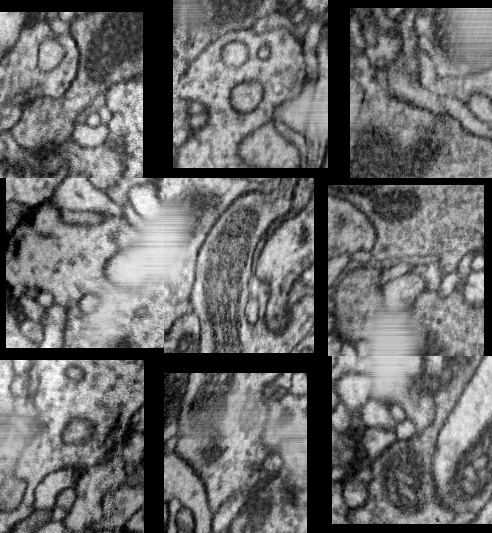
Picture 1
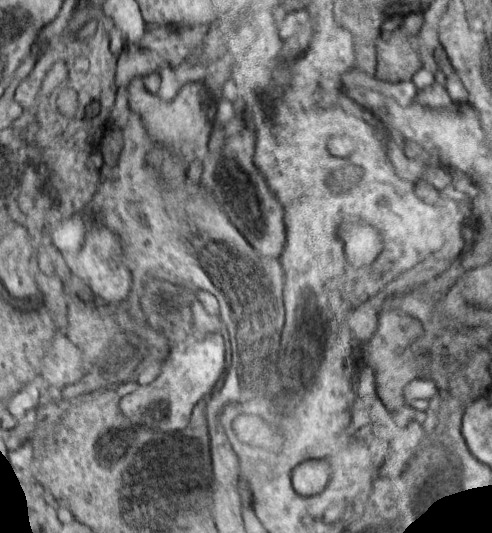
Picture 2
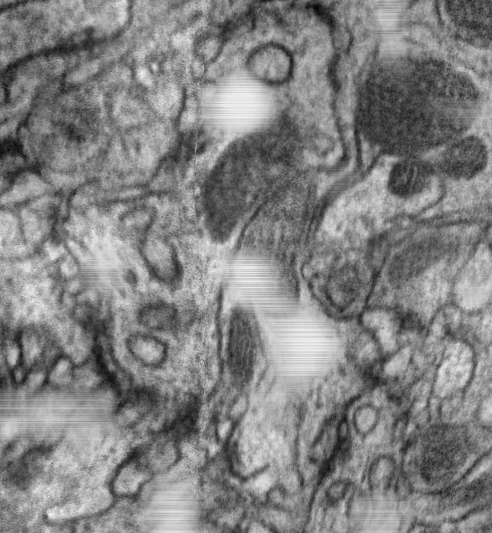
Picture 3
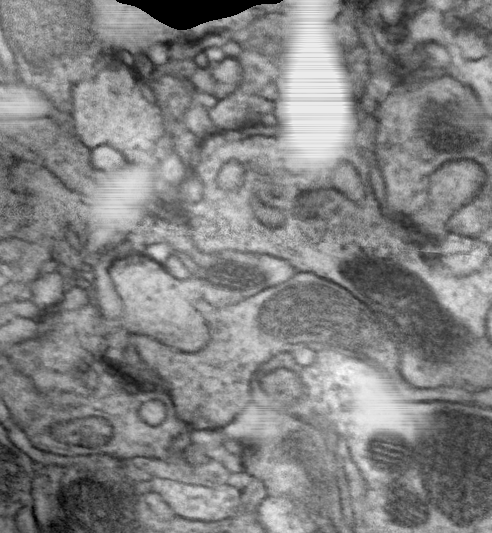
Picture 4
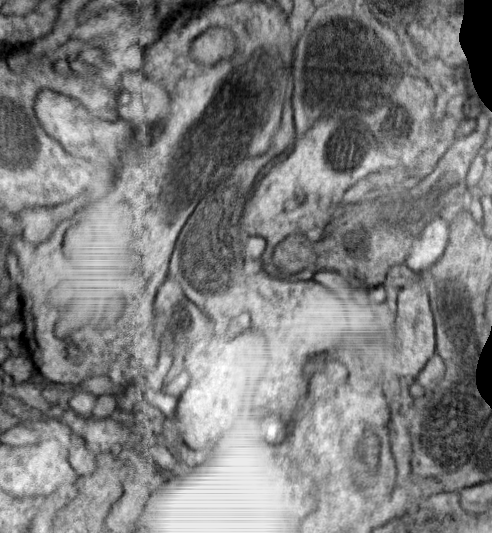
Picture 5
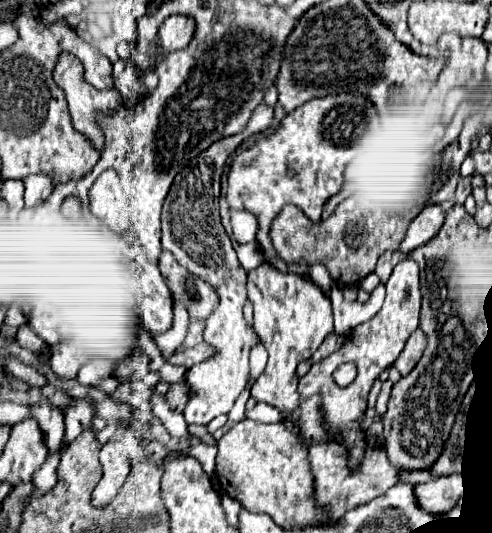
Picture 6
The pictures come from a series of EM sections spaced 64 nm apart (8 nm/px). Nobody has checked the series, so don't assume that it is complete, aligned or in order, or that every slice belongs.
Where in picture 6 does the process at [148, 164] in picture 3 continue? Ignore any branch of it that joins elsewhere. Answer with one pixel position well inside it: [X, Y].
[35, 129]

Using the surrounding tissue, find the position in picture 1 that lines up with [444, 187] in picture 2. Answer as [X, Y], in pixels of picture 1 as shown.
[23, 293]

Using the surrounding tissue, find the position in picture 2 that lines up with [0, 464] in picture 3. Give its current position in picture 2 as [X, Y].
[422, 9]

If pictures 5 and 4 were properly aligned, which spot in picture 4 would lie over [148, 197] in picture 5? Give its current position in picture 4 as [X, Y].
[372, 249]

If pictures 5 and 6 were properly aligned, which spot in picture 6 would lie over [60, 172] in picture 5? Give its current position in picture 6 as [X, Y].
[62, 138]

